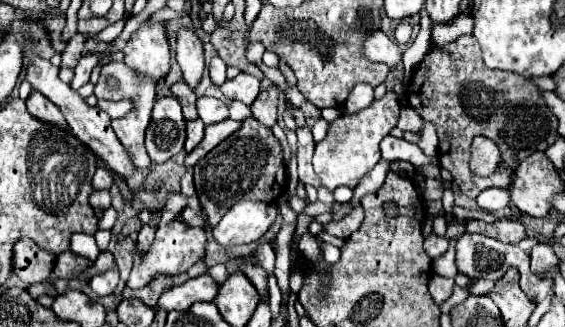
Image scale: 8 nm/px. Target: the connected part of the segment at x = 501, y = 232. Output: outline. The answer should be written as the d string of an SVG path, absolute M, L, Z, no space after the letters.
M501 218L493 224L487 224L483 220L473 220L465 224L465 232L477 232L483 236L491 236L499 242L507 242L507 244L519 244L521 240L527 238L525 234L525 226L521 222L513 222L507 218Z

